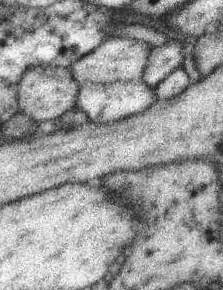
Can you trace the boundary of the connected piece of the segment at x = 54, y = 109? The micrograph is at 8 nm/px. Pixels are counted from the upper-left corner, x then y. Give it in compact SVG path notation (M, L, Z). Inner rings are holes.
M43 66L27 68L17 86L18 110L35 122L55 121L61 114L75 107L79 86L71 78L69 68Z

